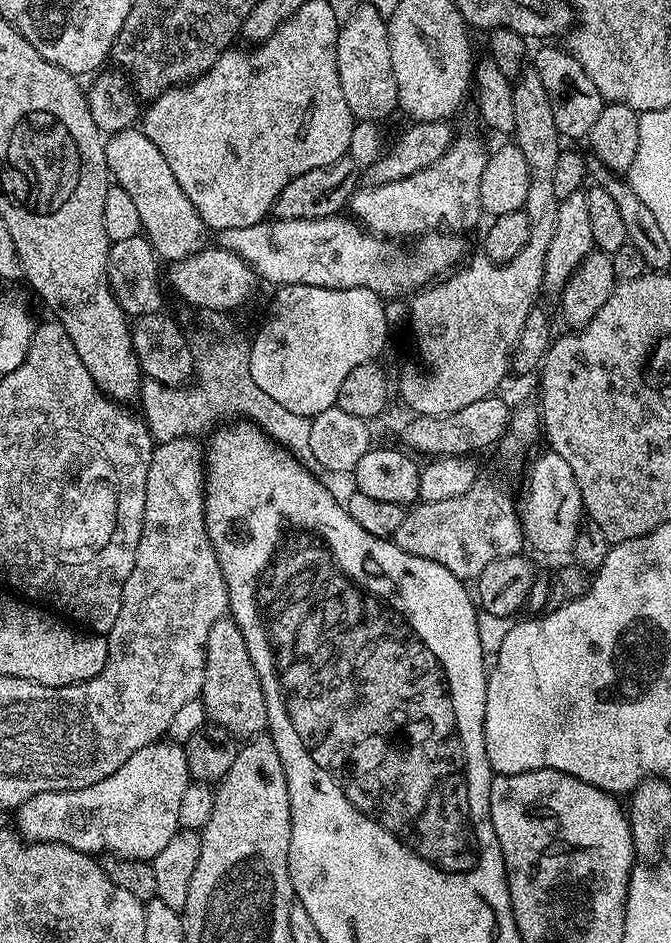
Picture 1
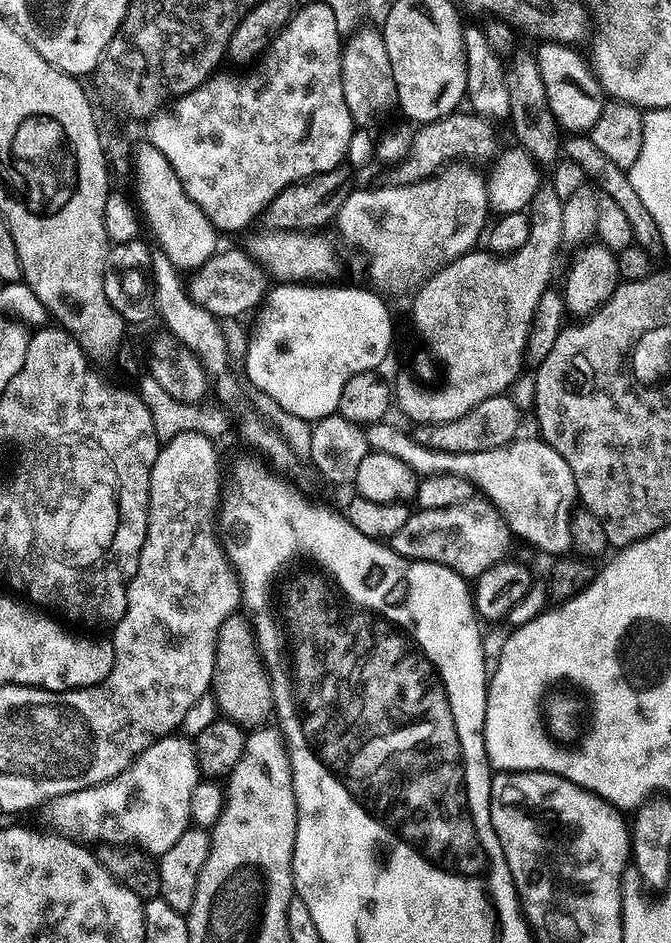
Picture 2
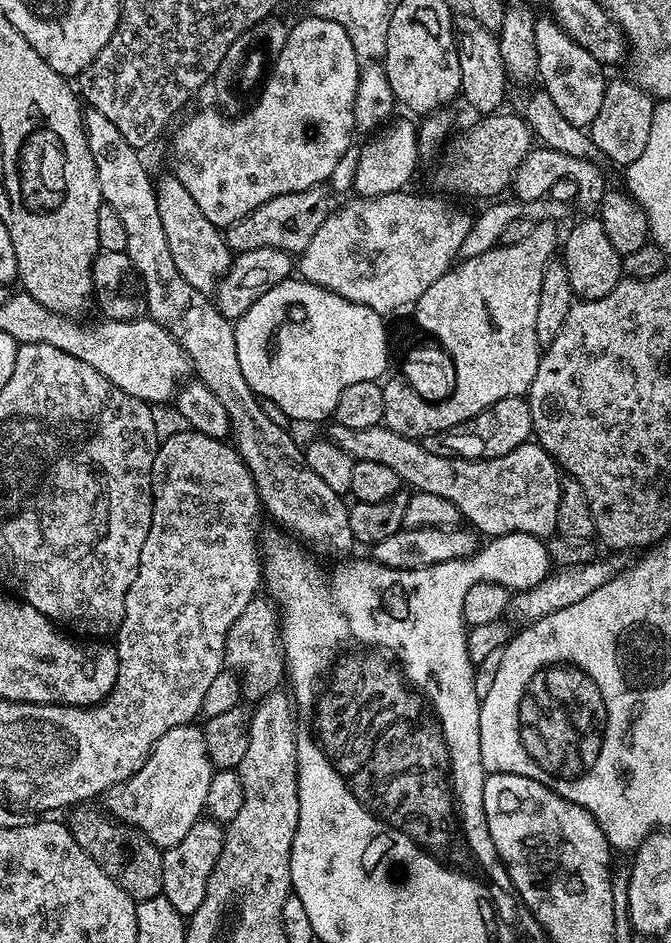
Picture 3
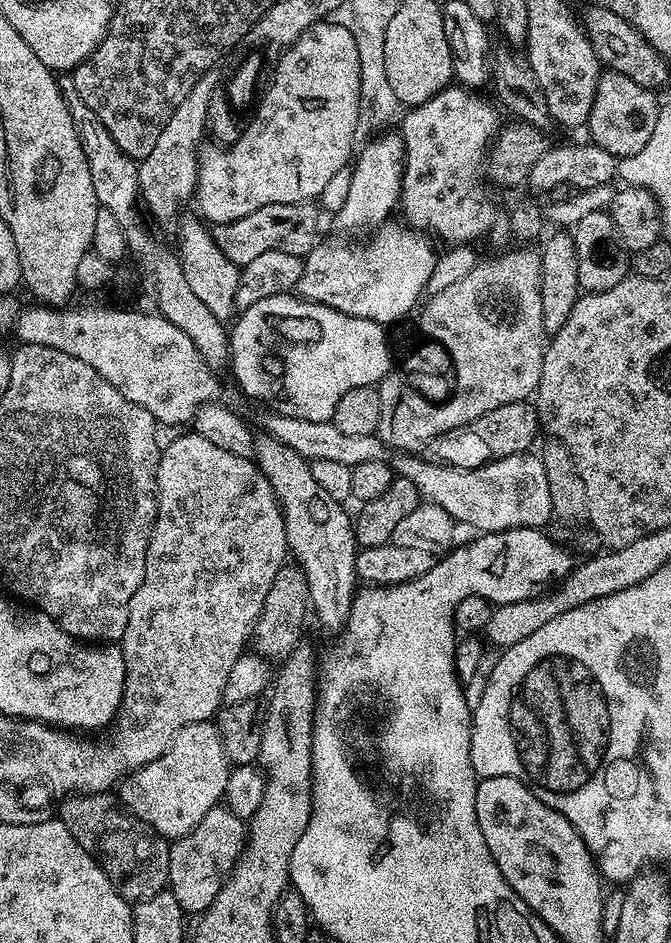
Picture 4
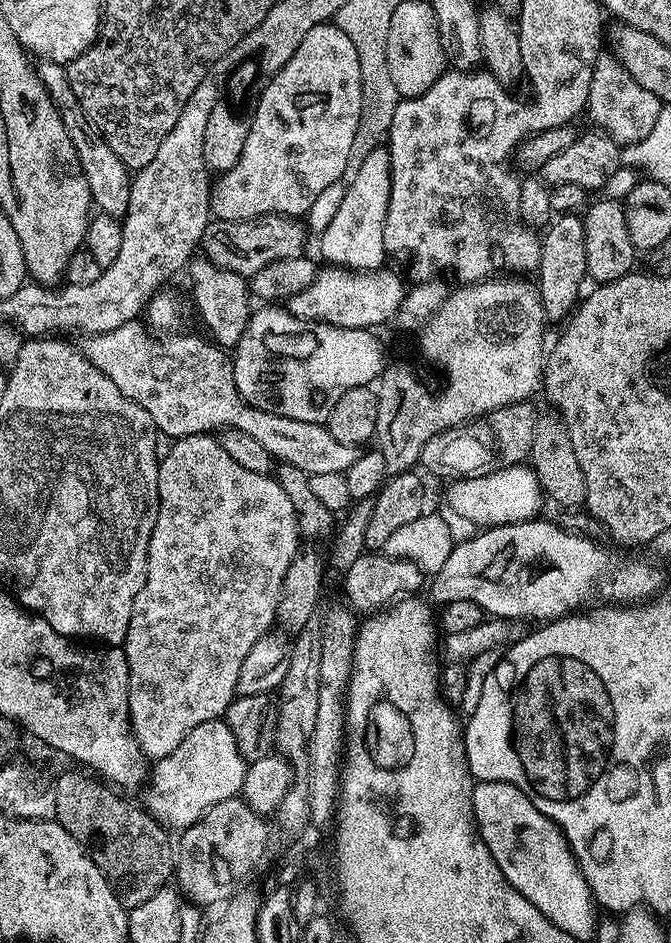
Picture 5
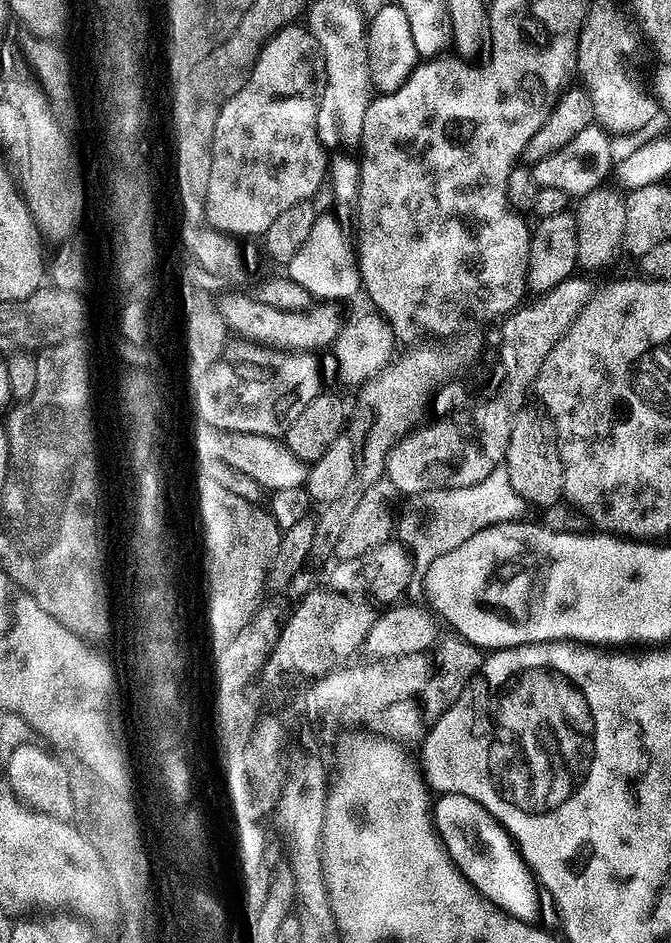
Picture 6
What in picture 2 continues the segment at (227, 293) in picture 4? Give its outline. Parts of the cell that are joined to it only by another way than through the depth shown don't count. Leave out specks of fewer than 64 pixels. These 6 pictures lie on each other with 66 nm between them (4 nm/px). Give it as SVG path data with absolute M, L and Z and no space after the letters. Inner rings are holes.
M144 142L134 152L134 168L136 164L136 190L140 198L143 219L156 235L156 246L159 251L170 258L170 262L178 269L200 269L206 261L218 252L216 236L218 229L206 218L206 214L186 194L178 174L174 174L174 166L166 162L166 154L158 150L150 142Z

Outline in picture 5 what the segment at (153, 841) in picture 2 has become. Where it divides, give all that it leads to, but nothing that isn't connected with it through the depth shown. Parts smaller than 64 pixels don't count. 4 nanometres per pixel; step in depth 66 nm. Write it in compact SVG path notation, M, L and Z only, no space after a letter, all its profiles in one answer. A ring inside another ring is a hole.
M226 720L202 722L202 726L194 726L182 738L170 756L151 765L143 807L169 830L189 828L214 802L226 802L241 795L245 769L246 761Z

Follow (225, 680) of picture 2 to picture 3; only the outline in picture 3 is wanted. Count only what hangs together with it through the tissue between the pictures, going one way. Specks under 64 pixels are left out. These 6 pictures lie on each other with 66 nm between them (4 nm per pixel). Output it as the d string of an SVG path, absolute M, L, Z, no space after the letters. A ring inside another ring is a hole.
M267 599L251 600L242 610L226 636L224 662L229 669L238 670L242 677L245 701L259 702L285 683L284 650L280 646L280 614Z

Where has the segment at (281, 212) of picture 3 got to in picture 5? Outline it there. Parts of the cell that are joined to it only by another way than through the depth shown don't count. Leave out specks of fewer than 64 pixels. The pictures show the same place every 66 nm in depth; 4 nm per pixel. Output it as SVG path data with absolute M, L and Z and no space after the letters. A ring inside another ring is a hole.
M265 214L251 220L216 220L209 223L204 231L202 248L210 248L210 254L220 258L222 268L232 266L232 272L251 278L263 267L275 260L298 259L305 255L304 247L308 244L309 233L305 225L295 216L277 216ZM232 244L240 250L242 256L232 256Z

